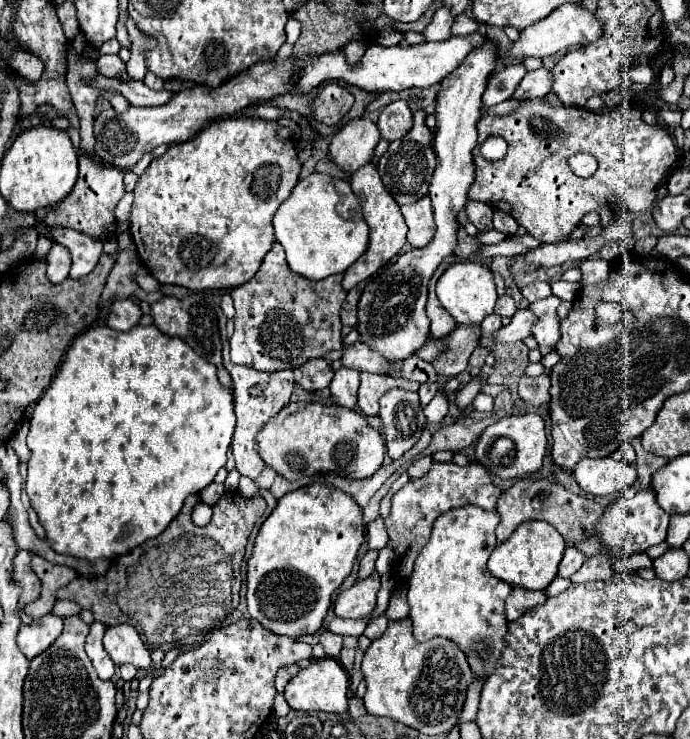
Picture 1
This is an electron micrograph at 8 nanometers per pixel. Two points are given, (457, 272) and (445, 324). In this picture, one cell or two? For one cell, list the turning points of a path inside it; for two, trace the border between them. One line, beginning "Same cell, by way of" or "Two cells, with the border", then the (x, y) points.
Two cells, with the border (447, 266), (447, 269), (441, 274), (436, 283), (435, 292), (442, 307), (447, 309), (447, 312), (456, 319), (457, 326)

